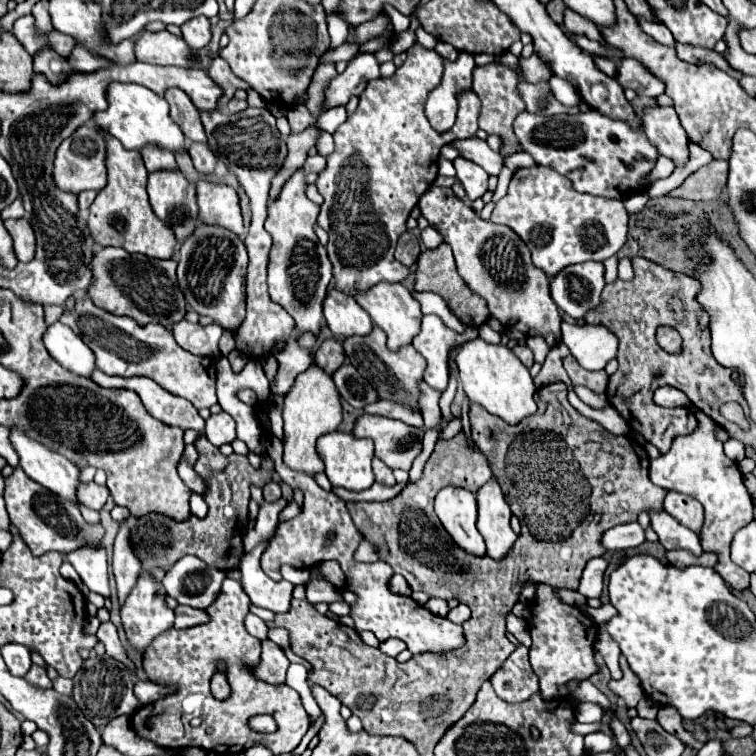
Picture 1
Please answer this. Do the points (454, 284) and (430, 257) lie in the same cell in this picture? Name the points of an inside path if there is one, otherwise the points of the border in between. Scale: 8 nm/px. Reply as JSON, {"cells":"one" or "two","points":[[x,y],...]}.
{"cells":"one","points":[[446,269]]}

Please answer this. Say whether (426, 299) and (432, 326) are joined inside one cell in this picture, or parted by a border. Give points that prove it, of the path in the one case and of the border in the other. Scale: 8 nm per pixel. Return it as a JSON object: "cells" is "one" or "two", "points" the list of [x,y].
{"cells":"two","points":[[423,314],[437,315],[450,329],[456,331],[456,333],[462,334],[467,331],[467,328]]}

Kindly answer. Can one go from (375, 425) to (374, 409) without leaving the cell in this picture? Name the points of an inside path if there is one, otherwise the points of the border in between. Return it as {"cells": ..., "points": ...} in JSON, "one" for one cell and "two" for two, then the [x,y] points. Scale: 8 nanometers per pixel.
{"cells":"two","points":[[365,414],[381,415],[387,418],[399,419],[401,422],[407,423],[408,425],[417,428],[424,428]]}

